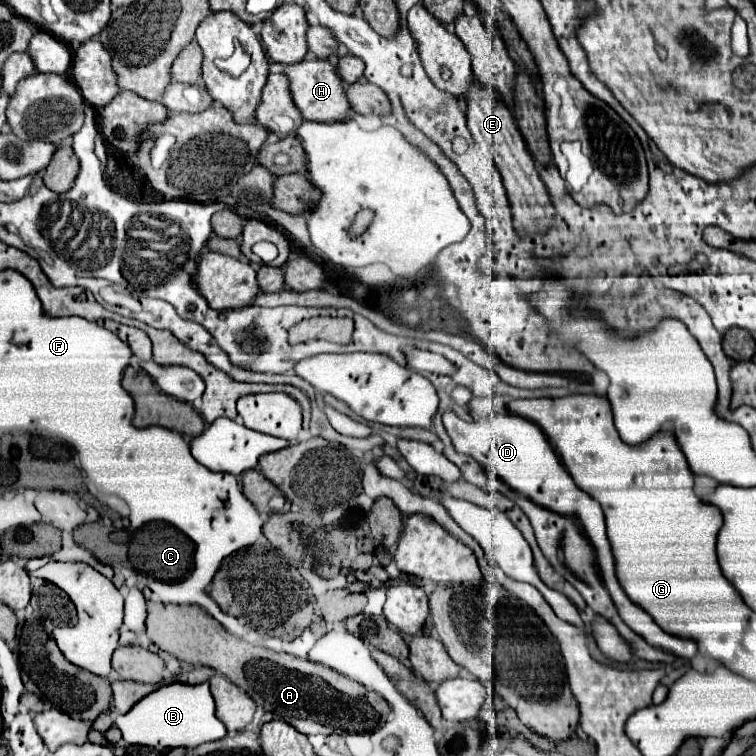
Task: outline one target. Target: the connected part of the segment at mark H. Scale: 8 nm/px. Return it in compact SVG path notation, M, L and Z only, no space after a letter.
M303 59L301 63L289 65L285 69L285 75L291 81L291 95L295 105L299 107L301 115L309 121L321 121L321 123L335 123L345 121L351 105L347 99L347 91L343 87L343 79L337 75L337 69L329 61L321 59Z

